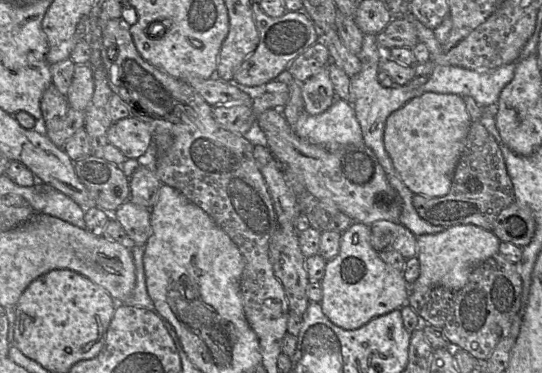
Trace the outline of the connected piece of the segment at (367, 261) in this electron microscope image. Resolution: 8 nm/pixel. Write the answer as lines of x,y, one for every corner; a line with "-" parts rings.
353,221
342,233
339,253
326,262
324,276
320,280
323,313
343,329
357,329
375,317
408,304
410,285
403,272
382,260
371,246
370,235
370,226

